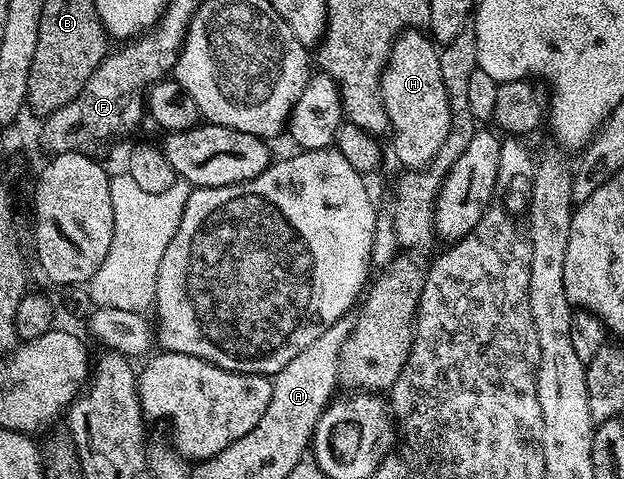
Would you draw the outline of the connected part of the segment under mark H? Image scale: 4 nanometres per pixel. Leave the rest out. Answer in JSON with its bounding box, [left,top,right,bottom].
[380,29,450,169]

